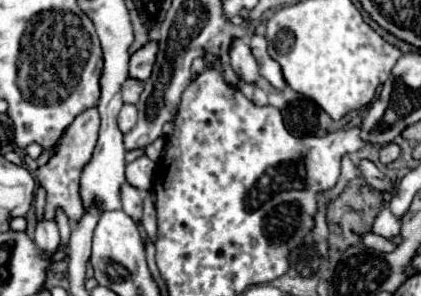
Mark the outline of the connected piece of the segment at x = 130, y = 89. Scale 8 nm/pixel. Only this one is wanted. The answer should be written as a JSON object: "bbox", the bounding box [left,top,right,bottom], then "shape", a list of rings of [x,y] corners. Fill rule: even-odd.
{"bbox":[123,78,141,104],"shape":[[[127,78],[127,82],[123,84],[123,102],[135,104],[139,100],[139,94],[141,94],[141,82]]]}

